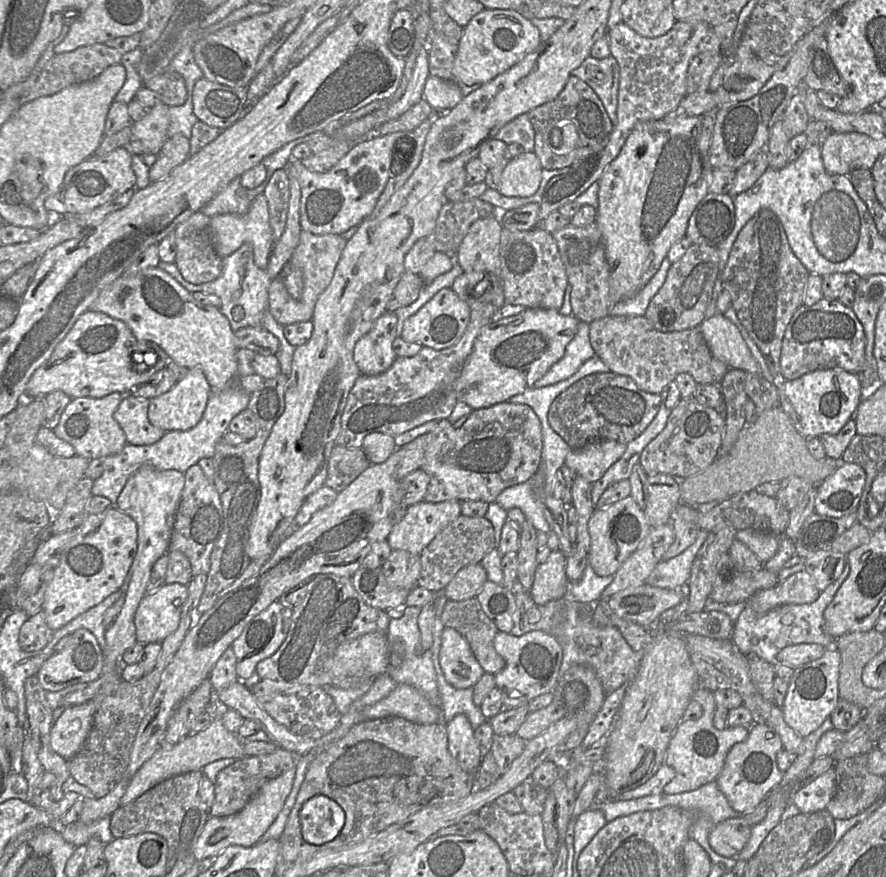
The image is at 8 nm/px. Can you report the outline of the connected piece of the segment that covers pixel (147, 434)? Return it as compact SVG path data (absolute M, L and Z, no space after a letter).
M125 394L116 408L114 418L123 430L128 444L153 444L167 433L150 423L148 406L149 399Z

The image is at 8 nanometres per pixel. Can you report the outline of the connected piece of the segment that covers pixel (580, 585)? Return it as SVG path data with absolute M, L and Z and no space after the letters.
M588 564L579 581L569 582L567 596L576 602L590 603L597 601L613 579L614 575L598 576Z

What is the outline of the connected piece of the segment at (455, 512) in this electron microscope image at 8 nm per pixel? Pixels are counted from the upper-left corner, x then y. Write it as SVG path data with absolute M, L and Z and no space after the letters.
M421 501L411 506L405 516L393 525L386 540L392 550L405 550L420 555L434 537L459 515L459 501Z

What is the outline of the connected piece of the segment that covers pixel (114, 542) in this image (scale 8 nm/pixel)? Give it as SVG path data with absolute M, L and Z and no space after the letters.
M115 505L99 514L89 514L65 546L58 565L50 572L42 611L48 627L55 631L120 589L137 552L135 520Z

